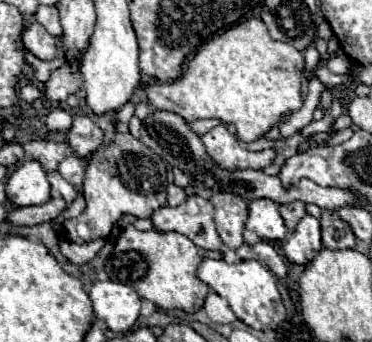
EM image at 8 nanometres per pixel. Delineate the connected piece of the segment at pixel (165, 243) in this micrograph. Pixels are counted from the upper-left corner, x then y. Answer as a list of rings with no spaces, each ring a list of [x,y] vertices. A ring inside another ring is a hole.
[[[132,224],[122,230],[114,250],[106,260],[106,274],[112,282],[132,286],[140,298],[154,302],[162,310],[184,310],[188,314],[202,308],[210,288],[198,280],[196,268],[202,262],[198,246],[178,232],[140,232]]]

